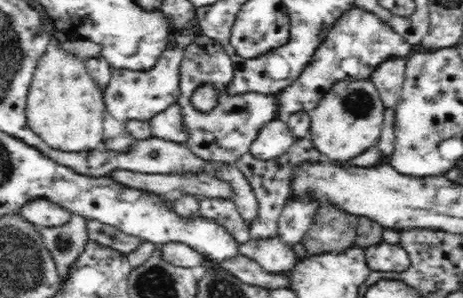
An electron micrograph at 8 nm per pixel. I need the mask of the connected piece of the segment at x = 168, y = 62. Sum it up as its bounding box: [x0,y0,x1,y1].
[103,29,195,122]

